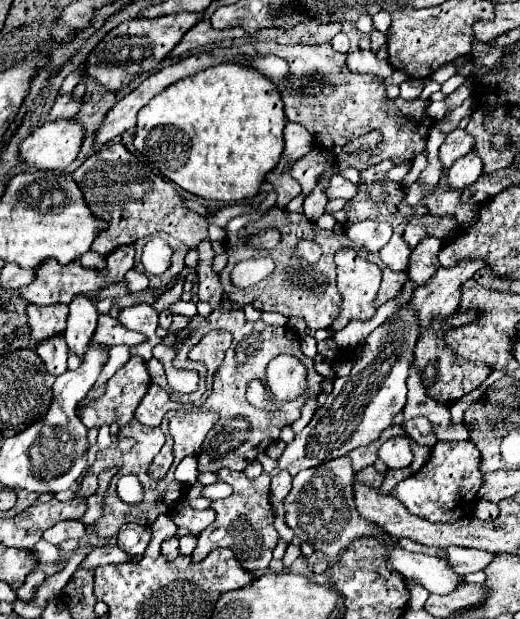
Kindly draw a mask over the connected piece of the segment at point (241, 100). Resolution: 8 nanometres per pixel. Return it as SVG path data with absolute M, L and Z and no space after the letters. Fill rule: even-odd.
M226 62L170 84L140 108L134 148L186 192L234 204L258 194L264 176L278 164L284 124L278 88L254 68Z

